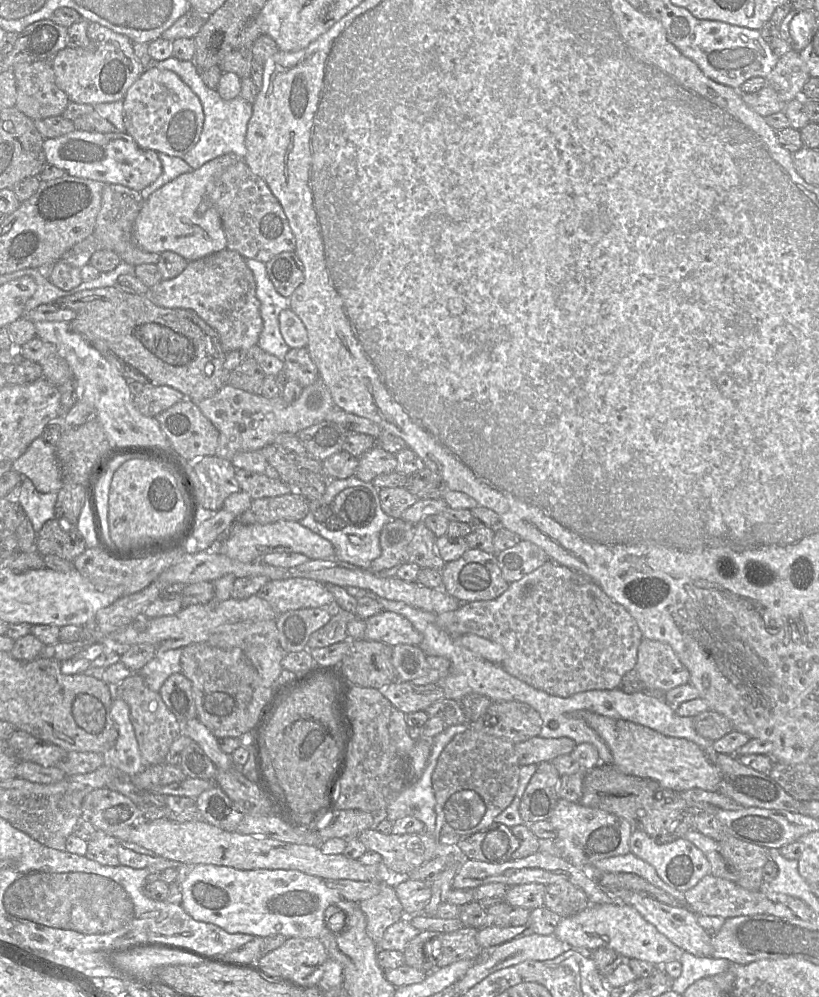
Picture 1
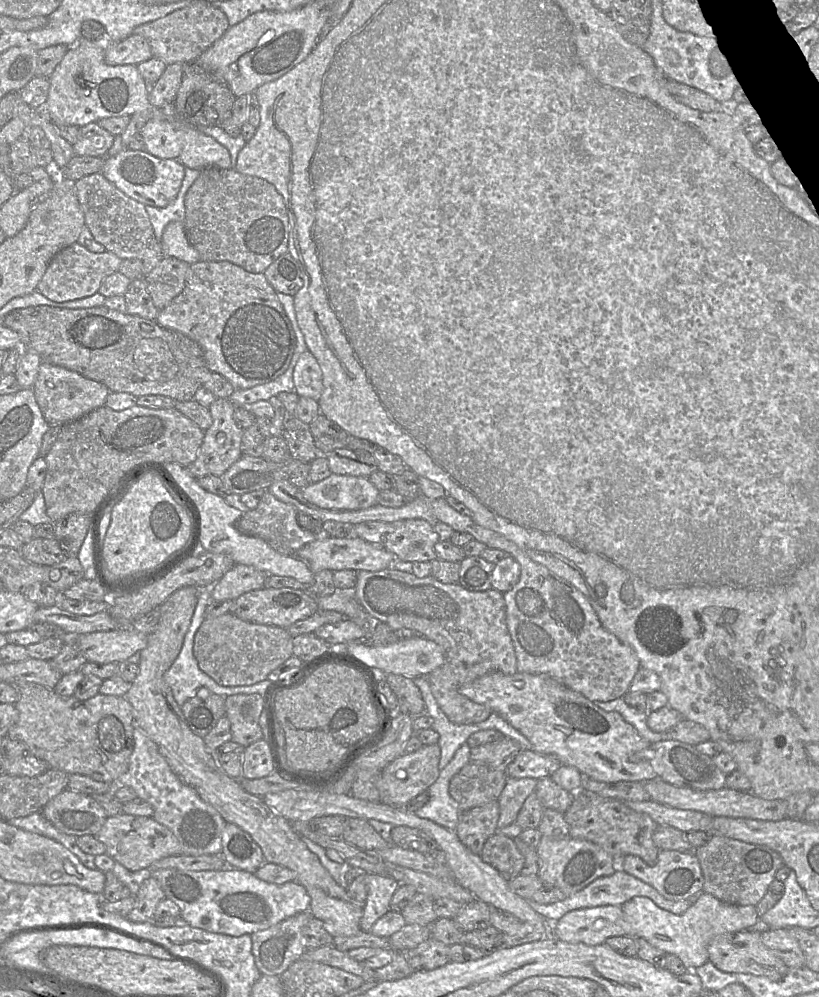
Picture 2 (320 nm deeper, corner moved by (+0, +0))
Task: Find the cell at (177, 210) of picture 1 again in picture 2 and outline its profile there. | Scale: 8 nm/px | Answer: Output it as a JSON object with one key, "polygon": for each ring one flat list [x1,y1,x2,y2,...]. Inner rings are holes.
{"polygon":[[182,221,170,222,165,227,161,246,166,256,175,257,189,265,200,261,198,252,187,240,184,222]]}

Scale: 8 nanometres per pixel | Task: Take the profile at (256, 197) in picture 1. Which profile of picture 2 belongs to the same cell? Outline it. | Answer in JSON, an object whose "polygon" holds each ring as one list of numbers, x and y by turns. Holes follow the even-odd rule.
{"polygon":[[207,167,200,170,199,176,193,182,185,195,184,226,187,240,198,252,200,261,229,261,251,273,263,273,265,269,279,256,288,252,288,214,282,195,266,180,242,174,234,168,222,169]]}

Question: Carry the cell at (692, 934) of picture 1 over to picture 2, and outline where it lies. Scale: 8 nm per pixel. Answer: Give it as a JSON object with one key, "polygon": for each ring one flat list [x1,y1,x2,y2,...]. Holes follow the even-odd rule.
{"polygon":[[740,931,715,937,708,945,709,961,719,970,726,973,744,973,764,976,772,981,781,981,789,968,784,961,761,940,757,931]]}

